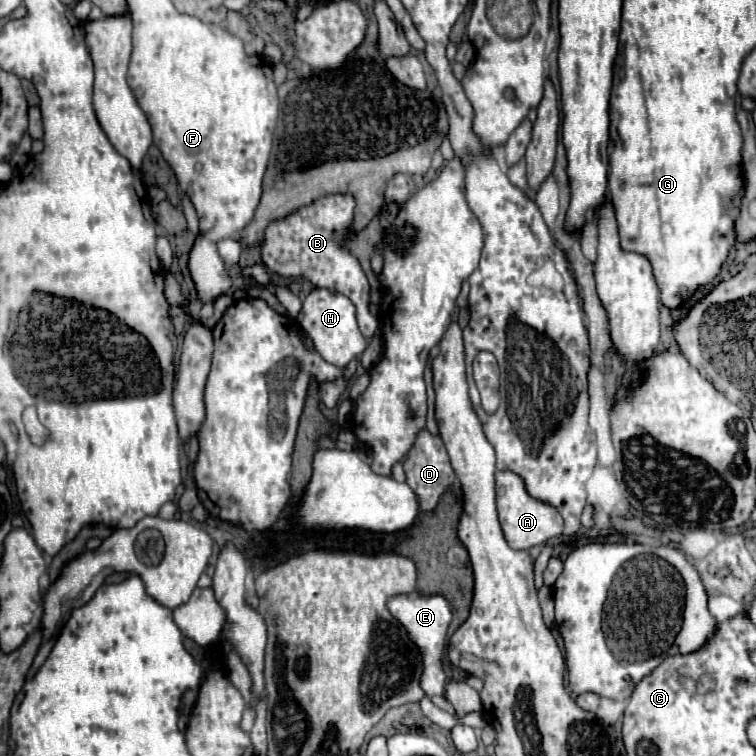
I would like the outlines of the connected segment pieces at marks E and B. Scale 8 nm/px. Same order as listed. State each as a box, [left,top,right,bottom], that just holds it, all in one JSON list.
[[389,595,451,709],[261,195,379,339]]

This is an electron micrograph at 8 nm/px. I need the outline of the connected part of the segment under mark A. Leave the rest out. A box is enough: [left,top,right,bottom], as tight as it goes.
[495,471,563,549]

